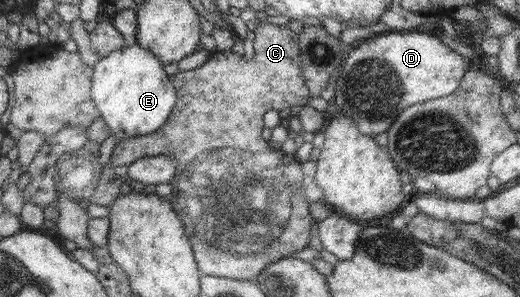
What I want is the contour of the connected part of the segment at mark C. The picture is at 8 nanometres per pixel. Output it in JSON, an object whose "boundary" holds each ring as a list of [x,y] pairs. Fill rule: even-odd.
{"boundary":[[[264,17],[252,25],[255,38],[253,40],[254,56],[247,59],[245,56],[235,54],[231,50],[213,51],[210,53],[209,59],[202,65],[189,71],[179,71],[172,75],[171,81],[176,89],[177,104],[172,113],[169,114],[167,121],[157,129],[156,132],[133,137],[120,139],[112,152],[111,163],[114,166],[129,165],[145,156],[156,156],[159,154],[171,154],[177,160],[177,167],[174,180],[172,181],[172,193],[167,199],[172,203],[172,208],[182,218],[184,227],[186,228],[186,236],[192,243],[194,256],[202,274],[213,275],[215,277],[228,277],[229,279],[241,279],[243,281],[255,281],[259,274],[274,261],[283,259],[284,257],[295,256],[297,251],[308,247],[311,241],[311,223],[314,222],[311,212],[309,212],[310,203],[303,196],[303,176],[301,171],[301,161],[296,155],[283,154],[278,149],[273,149],[269,141],[262,136],[263,131],[263,115],[269,110],[290,109],[295,106],[305,106],[310,101],[310,89],[305,83],[303,66],[300,58],[300,35],[285,26],[274,25],[268,22]]]}

